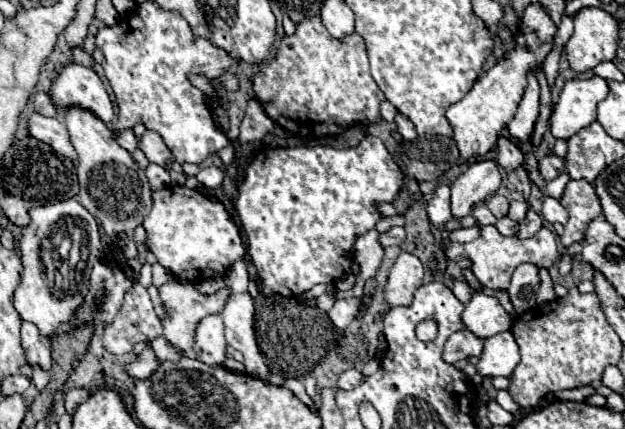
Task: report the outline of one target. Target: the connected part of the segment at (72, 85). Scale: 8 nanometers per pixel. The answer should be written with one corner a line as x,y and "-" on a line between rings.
68,64
52,82
52,100
60,108
80,106
92,110
106,124
114,118
110,96
98,74
82,64

